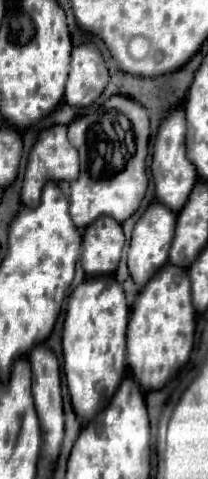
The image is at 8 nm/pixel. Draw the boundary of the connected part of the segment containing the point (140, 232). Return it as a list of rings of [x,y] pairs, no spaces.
[[[158,202],[148,206],[144,216],[136,222],[132,240],[130,240],[130,250],[128,250],[128,270],[138,288],[144,288],[148,280],[168,264],[168,252],[174,238],[174,226],[176,226],[176,214]]]

